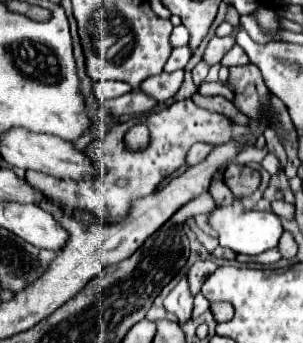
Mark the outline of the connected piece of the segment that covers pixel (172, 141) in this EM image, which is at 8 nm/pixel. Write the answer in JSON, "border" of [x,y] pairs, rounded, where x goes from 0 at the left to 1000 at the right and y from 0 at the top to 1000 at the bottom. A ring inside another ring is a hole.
{"border":[[[607,289],[568,300],[535,324],[508,324],[469,341],[436,341],[429,353],[356,382],[343,405],[317,405],[310,417],[297,417],[297,429],[284,429],[277,446],[317,469],[330,493],[323,516],[244,534],[244,528],[158,516],[125,499],[86,499],[83,522],[99,539],[125,545],[145,569],[191,580],[224,609],[290,609],[304,621],[323,621],[323,633],[350,633],[356,644],[389,644],[429,621],[436,592],[449,580],[502,569],[554,510],[607,487],[627,429],[660,411],[700,423],[733,423],[766,411],[766,347],[733,329],[700,329],[686,318],[667,318],[634,289]],[[455,359],[475,359],[495,376],[495,417],[469,440],[422,440],[409,394],[429,370]]]}

